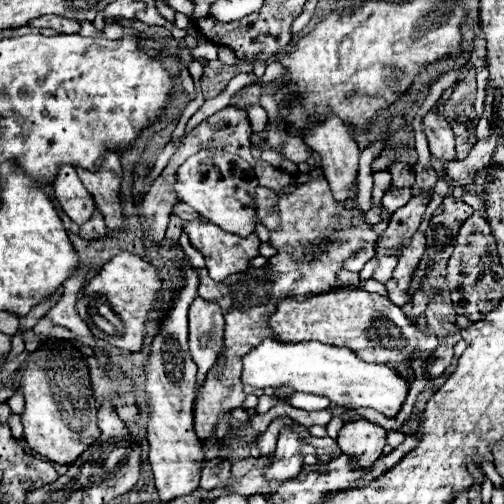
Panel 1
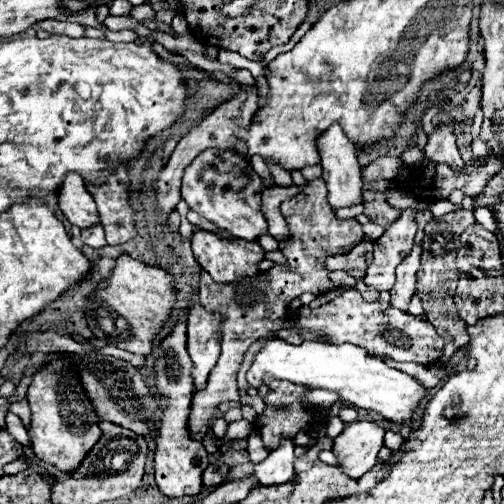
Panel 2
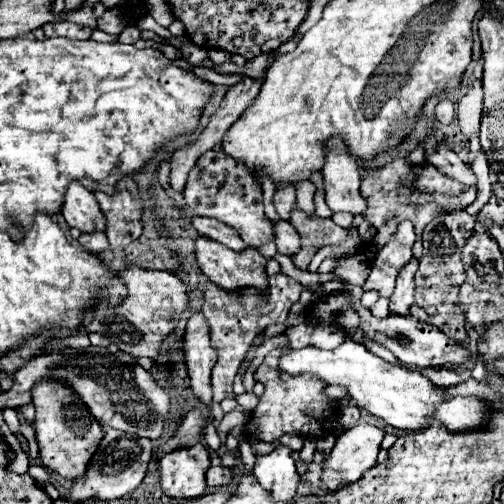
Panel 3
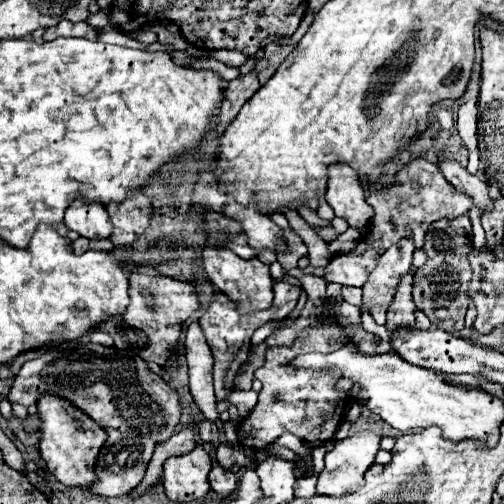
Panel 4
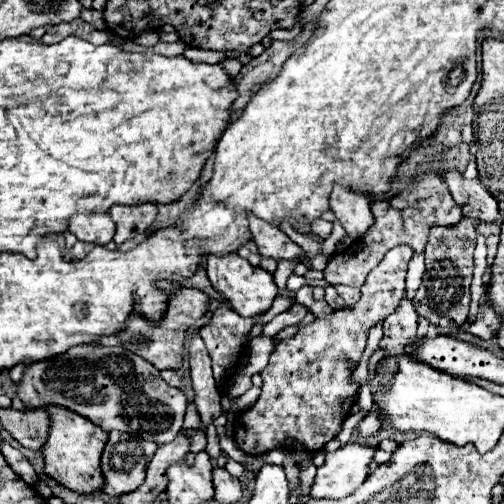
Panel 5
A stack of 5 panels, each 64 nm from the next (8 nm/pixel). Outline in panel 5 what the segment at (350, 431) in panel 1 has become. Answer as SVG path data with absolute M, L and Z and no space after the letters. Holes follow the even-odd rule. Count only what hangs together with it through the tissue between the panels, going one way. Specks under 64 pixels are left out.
M348 442L336 452L326 452L326 462L318 468L312 498L346 498L370 472L370 462L378 448L366 442Z

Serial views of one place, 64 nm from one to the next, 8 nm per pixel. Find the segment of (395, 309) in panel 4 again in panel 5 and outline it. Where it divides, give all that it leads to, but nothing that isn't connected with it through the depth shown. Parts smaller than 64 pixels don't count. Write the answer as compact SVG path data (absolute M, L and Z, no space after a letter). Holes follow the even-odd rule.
M402 298L394 314L384 320L384 338L380 348L386 350L386 356L404 354L404 344L412 344L416 338L416 320L418 314L408 298Z

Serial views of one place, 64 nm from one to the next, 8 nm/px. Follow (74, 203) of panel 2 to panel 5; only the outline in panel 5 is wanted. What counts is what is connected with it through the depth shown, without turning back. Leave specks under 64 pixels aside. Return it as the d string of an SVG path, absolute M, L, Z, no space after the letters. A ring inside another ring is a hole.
M92 212L92 214L74 214L68 220L68 230L76 234L78 240L106 244L112 240L116 226L112 224L110 214Z

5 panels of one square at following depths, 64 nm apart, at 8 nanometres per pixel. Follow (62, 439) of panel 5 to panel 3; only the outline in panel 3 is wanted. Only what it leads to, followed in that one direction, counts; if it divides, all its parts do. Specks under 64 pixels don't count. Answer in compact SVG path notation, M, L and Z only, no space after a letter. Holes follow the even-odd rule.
M40 380L36 388L32 388L32 404L36 408L34 432L42 464L68 480L84 476L84 468L104 436L102 426L90 416L90 410L82 404L80 396L60 380Z

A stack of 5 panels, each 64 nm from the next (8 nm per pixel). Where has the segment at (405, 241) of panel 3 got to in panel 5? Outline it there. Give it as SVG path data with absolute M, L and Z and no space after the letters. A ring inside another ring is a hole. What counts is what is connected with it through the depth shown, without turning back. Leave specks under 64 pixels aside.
M406 244L392 248L368 274L362 286L362 298L354 308L336 310L328 318L314 320L302 326L294 338L276 344L268 366L260 372L264 384L258 402L236 416L234 440L240 450L258 456L280 448L282 440L292 436L300 446L316 452L342 430L342 422L356 402L358 384L348 380L352 368L348 368L340 356L358 362L366 346L368 330L396 310L400 296L406 294L404 280L412 254L414 250Z

